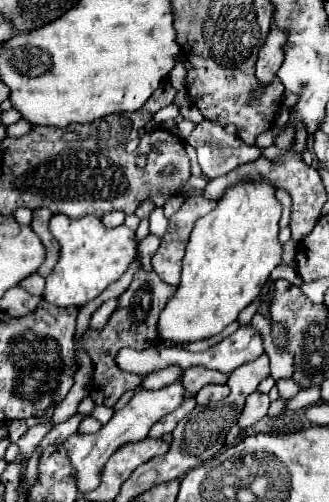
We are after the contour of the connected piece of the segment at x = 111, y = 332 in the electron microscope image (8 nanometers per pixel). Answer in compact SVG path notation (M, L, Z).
M141 266L135 276L133 276L133 282L131 286L119 296L117 300L117 308L115 312L111 314L111 318L107 320L105 328L101 332L95 332L95 330L87 330L83 334L83 340L81 340L81 346L89 352L93 364L95 364L95 372L93 372L93 380L95 380L95 386L101 386L103 392L105 392L105 406L115 406L115 402L123 396L123 392L127 390L135 390L139 384L141 384L141 378L135 376L135 374L127 374L127 372L121 372L115 364L115 354L117 350L129 346L129 348L137 348L137 350L143 350L143 348L149 348L153 344L157 344L157 332L155 332L155 324L157 324L157 318L161 314L161 310L165 308L167 300L173 296L175 288L165 284L161 278L157 278L157 272L145 272L145 268Z

